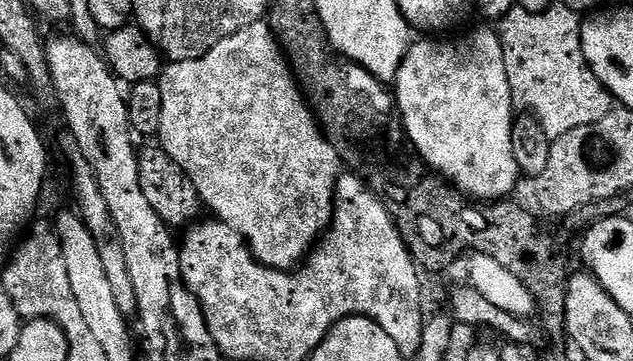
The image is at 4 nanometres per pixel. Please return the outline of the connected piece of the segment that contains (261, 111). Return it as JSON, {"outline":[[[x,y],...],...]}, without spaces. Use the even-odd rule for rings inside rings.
{"outline":[[[264,20],[251,23],[243,27],[243,31],[235,31],[235,35],[211,47],[211,51],[207,51],[207,55],[199,59],[169,61],[161,70],[159,84],[163,91],[163,120],[159,123],[160,148],[165,149],[167,155],[171,155],[171,159],[175,159],[179,167],[183,167],[183,171],[187,171],[195,191],[201,196],[202,206],[208,212],[210,209],[213,212],[210,214],[216,220],[227,223],[227,227],[239,231],[239,235],[260,265],[265,265],[269,269],[296,270],[333,224],[333,200],[337,197],[337,181],[343,175],[343,160],[325,137],[313,110],[310,109],[309,102],[306,101],[305,94],[301,92],[301,86],[289,67],[289,62],[285,60],[277,36],[269,30]]]}

